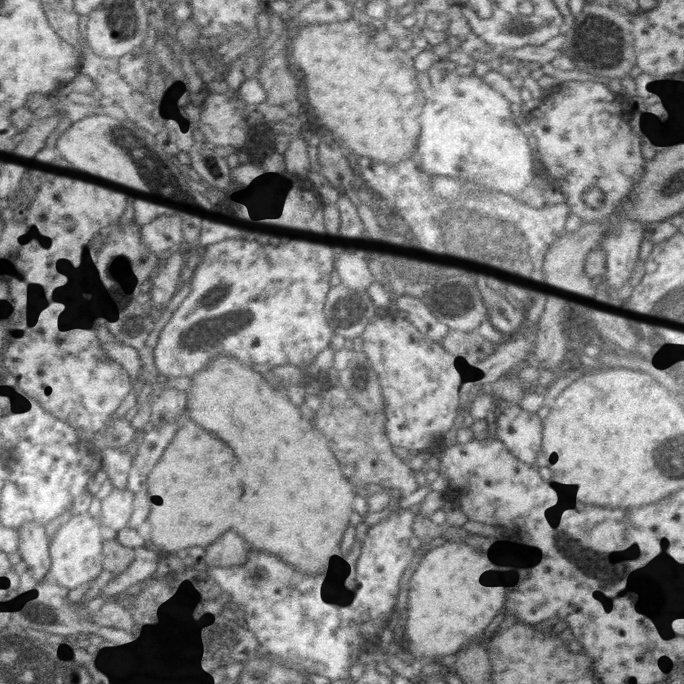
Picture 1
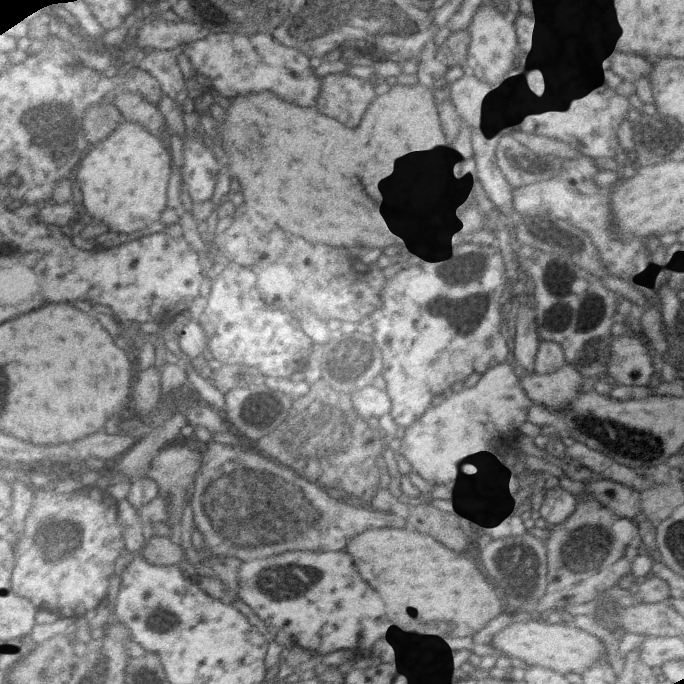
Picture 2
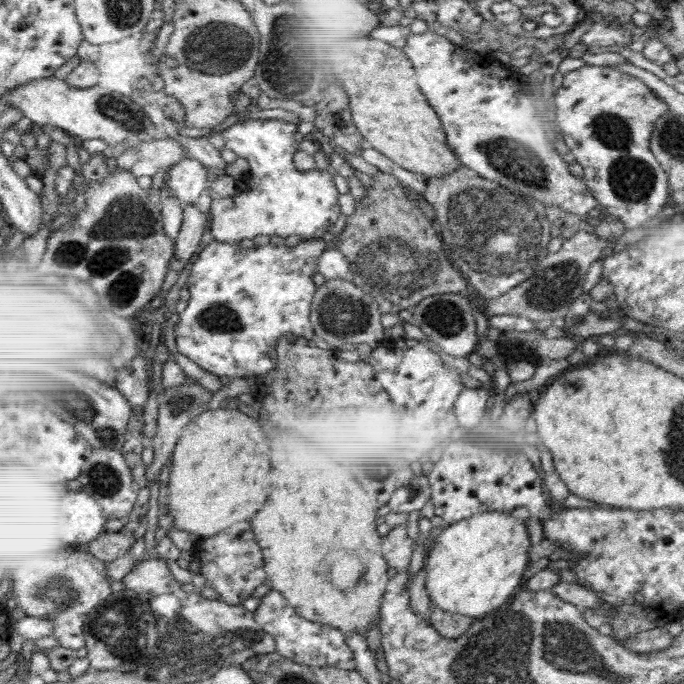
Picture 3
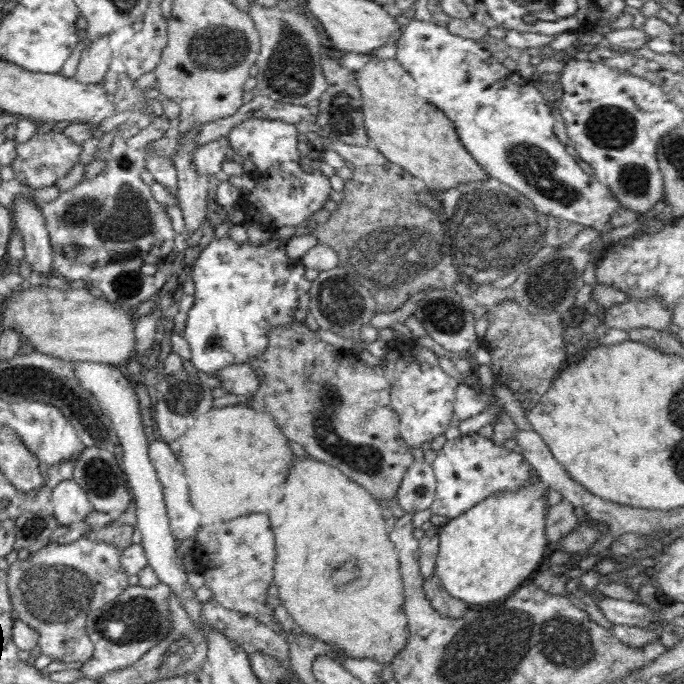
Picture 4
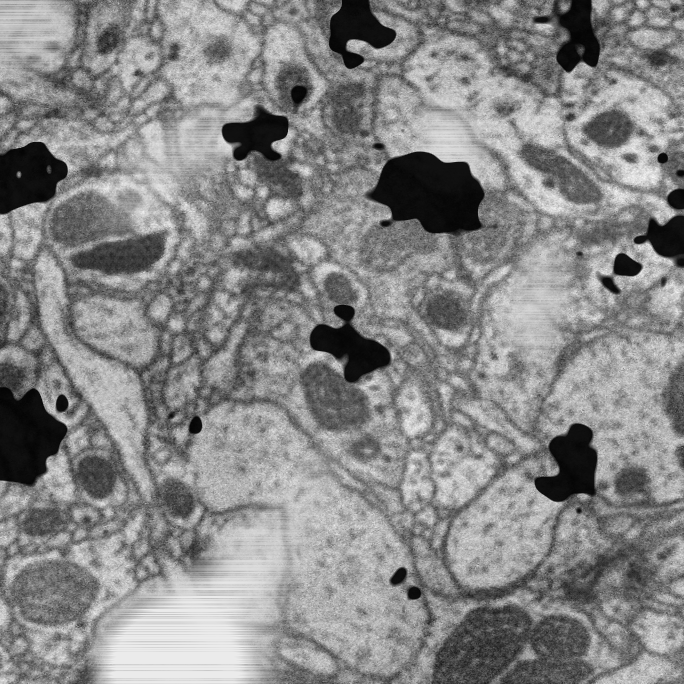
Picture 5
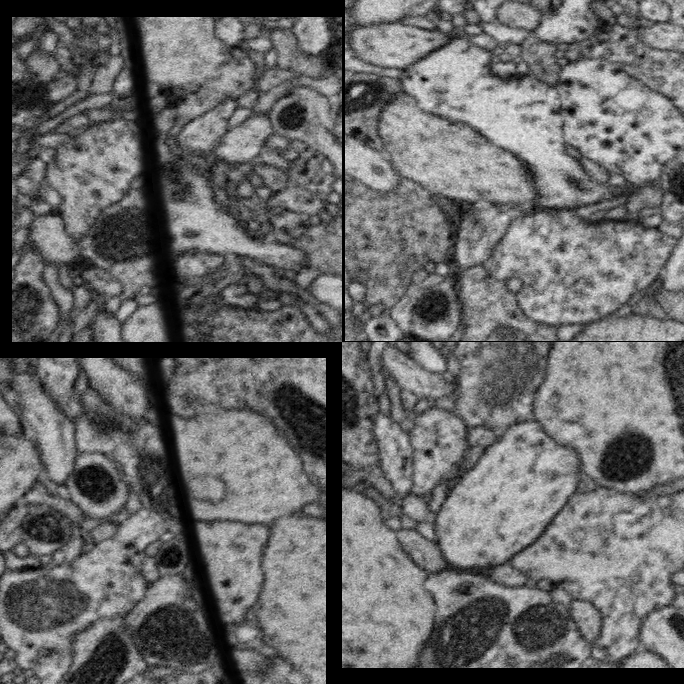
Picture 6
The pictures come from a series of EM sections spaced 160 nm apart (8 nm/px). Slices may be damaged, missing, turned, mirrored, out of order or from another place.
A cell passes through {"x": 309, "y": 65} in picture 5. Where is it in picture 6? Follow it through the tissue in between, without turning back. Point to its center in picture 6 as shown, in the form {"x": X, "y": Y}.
{"x": 304, "y": 114}

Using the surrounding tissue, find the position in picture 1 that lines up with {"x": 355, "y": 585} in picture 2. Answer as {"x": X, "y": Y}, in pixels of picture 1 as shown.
{"x": 438, "y": 128}

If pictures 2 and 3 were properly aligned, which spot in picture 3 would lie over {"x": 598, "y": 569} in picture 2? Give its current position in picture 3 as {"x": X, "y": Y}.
{"x": 215, "y": 24}

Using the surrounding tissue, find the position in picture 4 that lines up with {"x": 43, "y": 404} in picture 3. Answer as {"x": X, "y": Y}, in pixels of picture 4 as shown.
{"x": 43, "y": 404}

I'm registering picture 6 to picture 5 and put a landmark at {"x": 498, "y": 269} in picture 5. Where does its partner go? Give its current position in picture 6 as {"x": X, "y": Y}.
{"x": 494, "y": 269}

